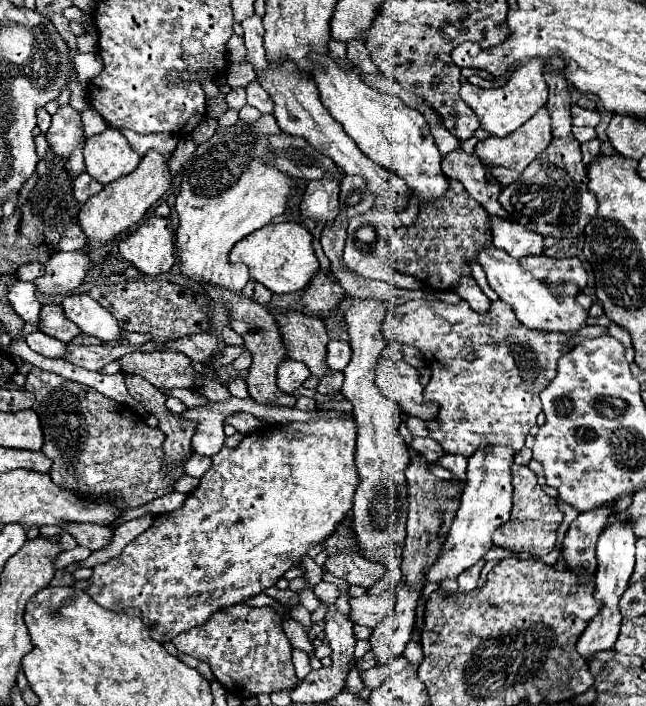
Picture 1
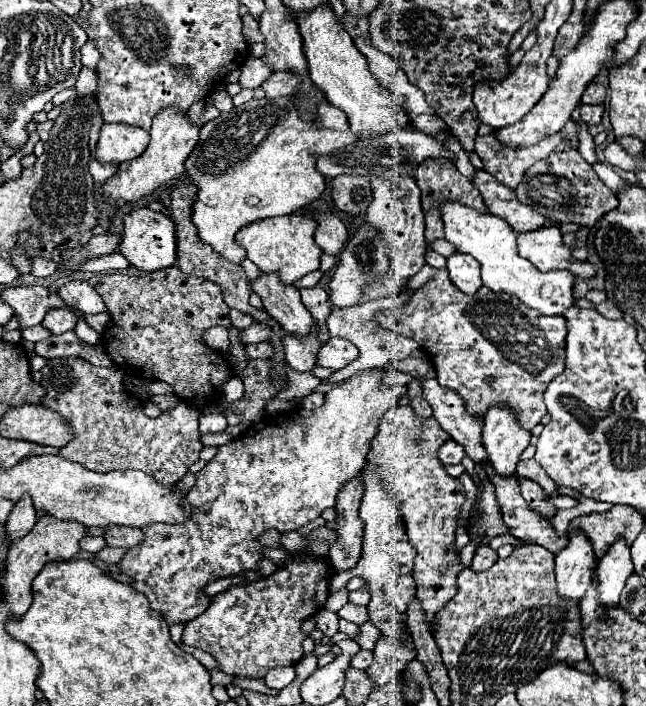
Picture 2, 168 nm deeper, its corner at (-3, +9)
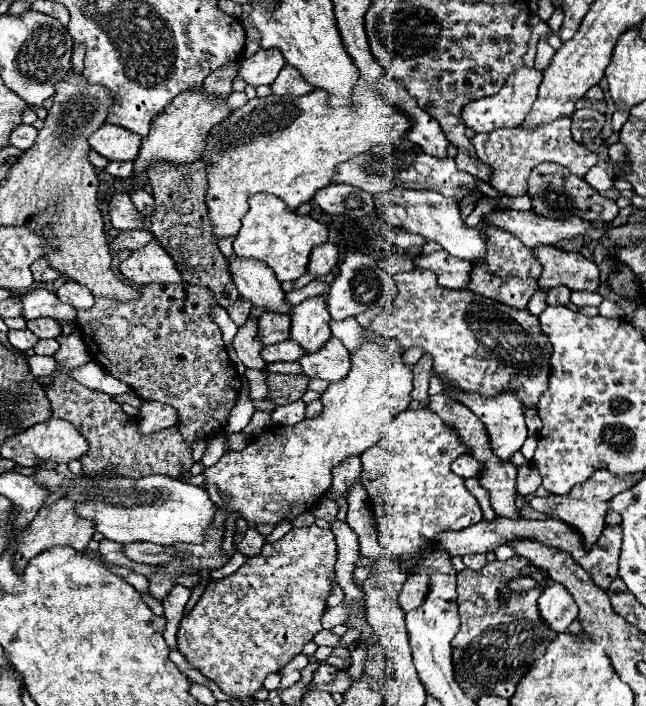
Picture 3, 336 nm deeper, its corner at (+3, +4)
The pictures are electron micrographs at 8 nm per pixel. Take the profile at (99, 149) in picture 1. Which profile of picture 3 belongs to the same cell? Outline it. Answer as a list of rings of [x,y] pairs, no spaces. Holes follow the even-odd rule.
[[[104,123],[92,137],[90,147],[108,161],[132,161],[140,151],[140,137],[124,127]]]

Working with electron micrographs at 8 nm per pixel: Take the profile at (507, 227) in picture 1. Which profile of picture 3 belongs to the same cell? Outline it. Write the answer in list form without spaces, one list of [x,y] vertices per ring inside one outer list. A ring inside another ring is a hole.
[[[540,243],[532,249],[534,257],[542,265],[542,275],[538,285],[544,289],[552,287],[568,287],[570,291],[596,291],[600,285],[600,271],[598,267],[586,259],[582,253],[562,251],[556,245]]]

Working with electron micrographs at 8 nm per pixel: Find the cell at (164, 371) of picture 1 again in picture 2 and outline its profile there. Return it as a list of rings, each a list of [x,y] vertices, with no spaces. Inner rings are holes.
[[[176,266],[142,276],[92,276],[88,282],[102,296],[106,312],[112,318],[110,326],[100,336],[100,344],[126,376],[166,382],[182,402],[198,410],[218,400],[222,402],[220,386],[234,376],[234,368],[222,352],[202,342],[202,334],[208,328],[230,328],[228,306],[218,284],[188,276]]]

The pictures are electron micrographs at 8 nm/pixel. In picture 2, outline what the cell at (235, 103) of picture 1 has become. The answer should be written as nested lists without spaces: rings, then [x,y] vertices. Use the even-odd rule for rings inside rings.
[[[250,56],[246,60],[246,64],[240,68],[240,86],[258,88],[270,74],[272,74],[272,68],[264,62],[264,58]]]

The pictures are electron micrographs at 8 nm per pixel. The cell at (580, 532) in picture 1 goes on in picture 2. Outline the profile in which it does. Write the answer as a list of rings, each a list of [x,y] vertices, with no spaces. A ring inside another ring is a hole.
[[[582,532],[568,536],[570,544],[556,554],[556,592],[566,600],[580,602],[592,584],[596,572],[596,558],[592,544]]]

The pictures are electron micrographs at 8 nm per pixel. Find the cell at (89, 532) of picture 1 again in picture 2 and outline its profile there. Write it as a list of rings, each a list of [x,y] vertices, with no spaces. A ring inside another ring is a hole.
[[[108,526],[104,534],[108,546],[120,546],[120,548],[134,548],[144,540],[142,530],[138,528],[126,528],[126,526]]]

